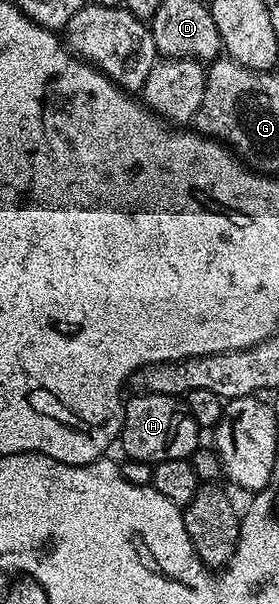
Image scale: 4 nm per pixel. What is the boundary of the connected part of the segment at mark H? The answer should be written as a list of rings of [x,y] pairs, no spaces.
[[[138,393],[133,400],[125,403],[125,420],[121,422],[119,447],[125,450],[126,460],[134,459],[150,465],[163,461],[175,461],[176,459],[189,459],[199,446],[197,434],[199,428],[196,421],[186,411],[185,404],[180,398],[171,395],[150,393]]]

